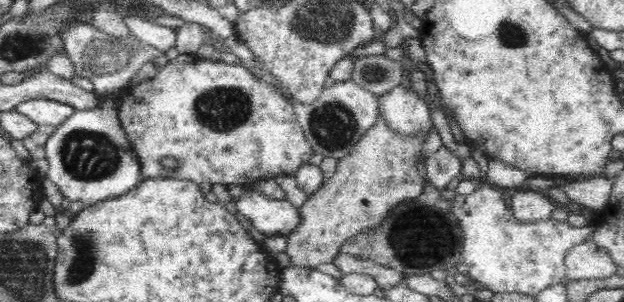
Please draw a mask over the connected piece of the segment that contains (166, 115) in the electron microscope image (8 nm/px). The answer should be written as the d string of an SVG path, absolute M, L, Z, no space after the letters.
M180 54L150 80L121 89L116 114L137 154L144 180L166 176L200 185L206 181L227 185L232 179L236 183L236 177L256 181L276 175L294 176L315 154L290 102L274 85L254 77L250 66L241 60L224 63Z

